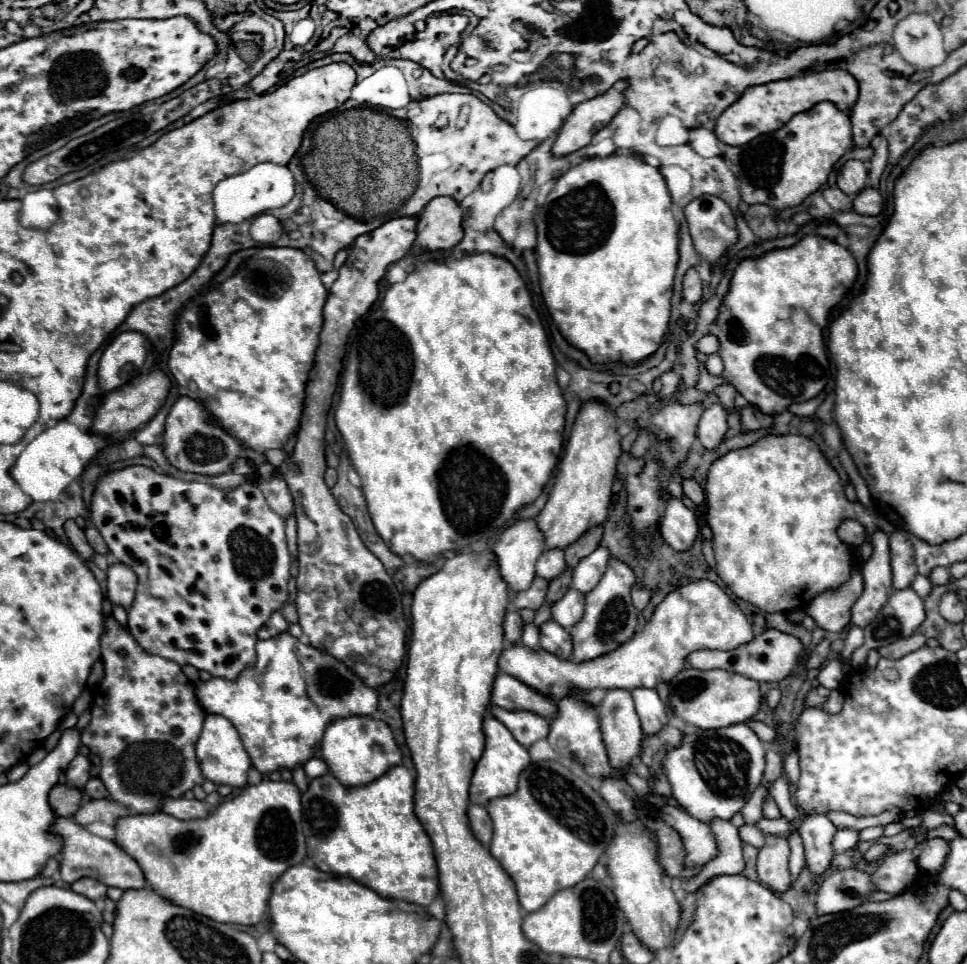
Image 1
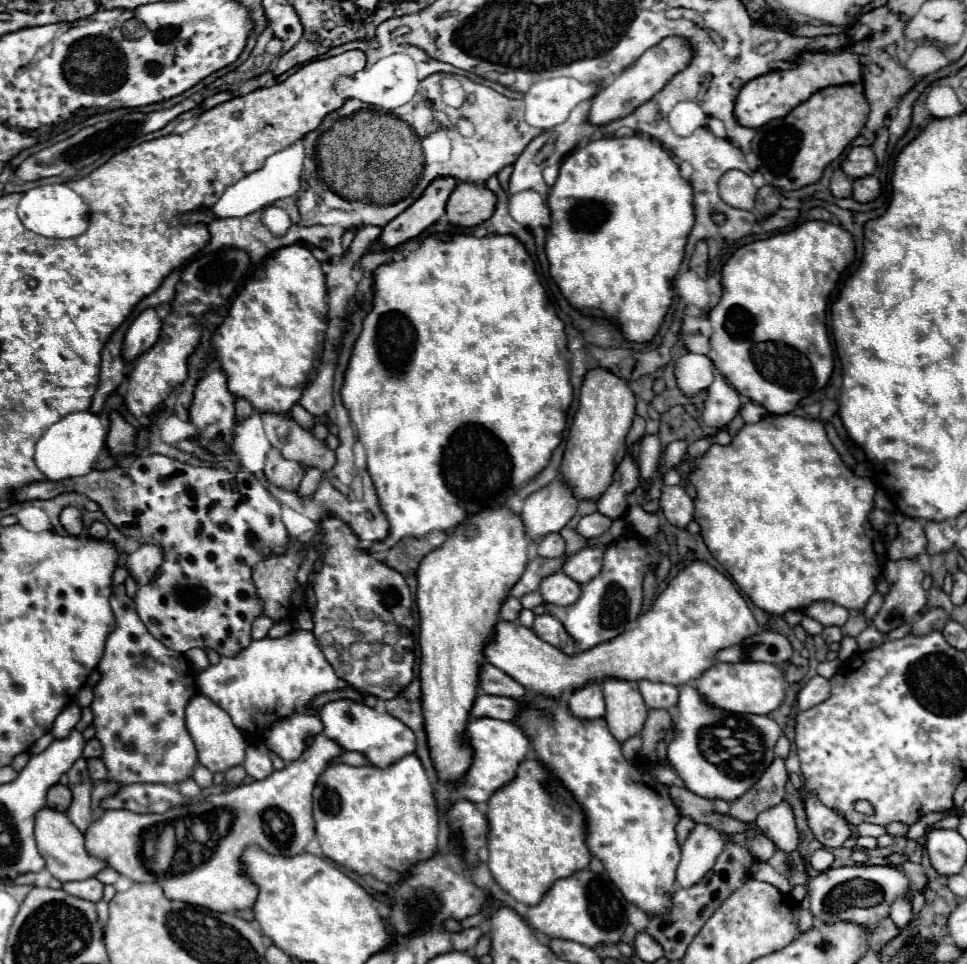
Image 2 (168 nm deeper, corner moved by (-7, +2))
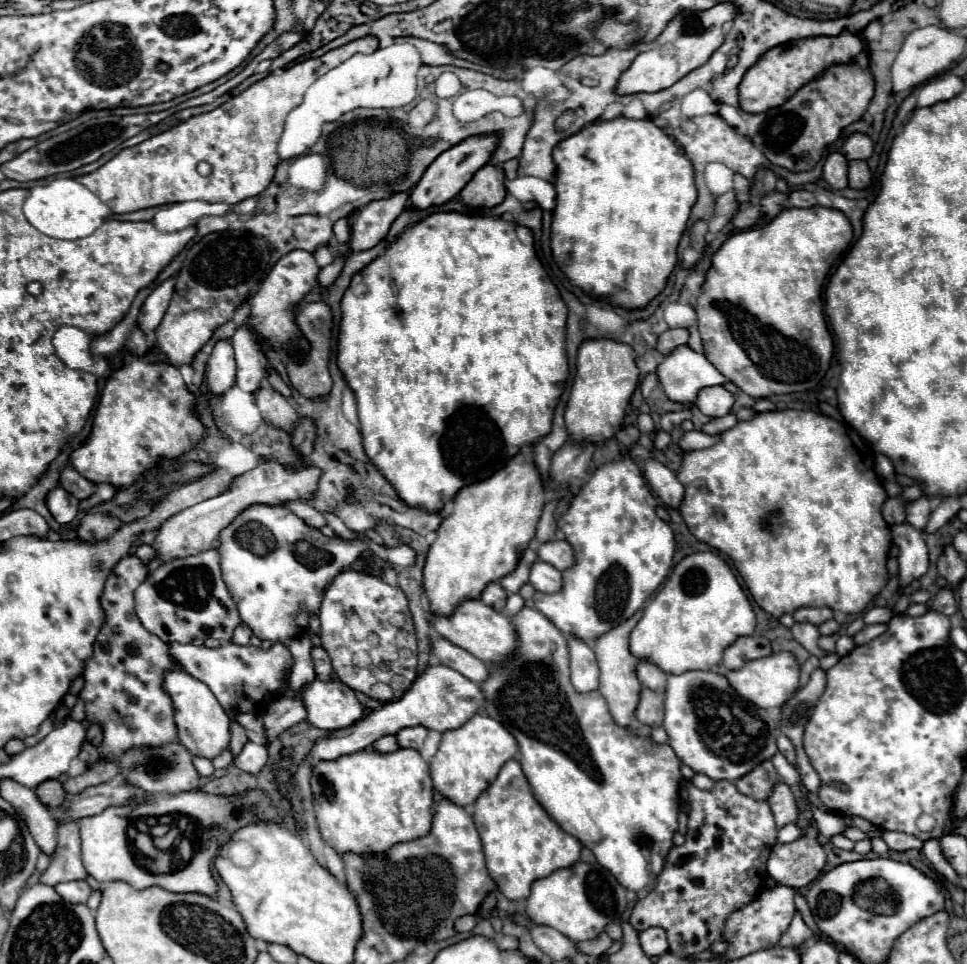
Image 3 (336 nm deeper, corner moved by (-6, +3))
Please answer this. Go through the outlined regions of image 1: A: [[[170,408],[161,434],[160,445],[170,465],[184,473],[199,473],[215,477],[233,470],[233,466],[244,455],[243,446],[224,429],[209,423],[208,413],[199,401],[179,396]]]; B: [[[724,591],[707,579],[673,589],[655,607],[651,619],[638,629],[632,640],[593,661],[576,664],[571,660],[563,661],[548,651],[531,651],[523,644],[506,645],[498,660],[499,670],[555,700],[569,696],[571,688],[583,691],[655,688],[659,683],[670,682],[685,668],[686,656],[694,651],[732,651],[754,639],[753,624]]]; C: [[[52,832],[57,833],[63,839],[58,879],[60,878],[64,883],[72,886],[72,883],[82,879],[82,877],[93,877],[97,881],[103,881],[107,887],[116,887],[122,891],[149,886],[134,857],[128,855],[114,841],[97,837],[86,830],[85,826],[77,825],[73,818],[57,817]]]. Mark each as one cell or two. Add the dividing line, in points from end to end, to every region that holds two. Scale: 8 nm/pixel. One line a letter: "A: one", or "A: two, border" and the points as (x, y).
A: one
B: one
C: one

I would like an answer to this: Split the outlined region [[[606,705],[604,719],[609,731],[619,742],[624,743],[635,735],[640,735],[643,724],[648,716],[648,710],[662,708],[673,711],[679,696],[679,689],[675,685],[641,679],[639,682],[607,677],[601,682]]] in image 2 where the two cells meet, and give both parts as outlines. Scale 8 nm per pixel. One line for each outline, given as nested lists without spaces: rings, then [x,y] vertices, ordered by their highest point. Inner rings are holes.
[[[607,677],[601,685],[606,705],[604,719],[611,734],[621,744],[629,737],[640,735],[648,716],[648,708],[638,682]]]
[[[641,679],[638,687],[648,710],[652,708],[675,710],[679,696],[677,686]]]

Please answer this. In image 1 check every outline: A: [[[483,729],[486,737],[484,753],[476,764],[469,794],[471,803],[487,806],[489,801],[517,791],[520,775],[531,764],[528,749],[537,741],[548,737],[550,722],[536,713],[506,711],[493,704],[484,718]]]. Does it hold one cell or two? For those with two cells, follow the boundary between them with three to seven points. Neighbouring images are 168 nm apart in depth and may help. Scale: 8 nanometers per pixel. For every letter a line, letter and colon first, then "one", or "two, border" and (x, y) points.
A: two, border (489, 714), (497, 717), (527, 750)

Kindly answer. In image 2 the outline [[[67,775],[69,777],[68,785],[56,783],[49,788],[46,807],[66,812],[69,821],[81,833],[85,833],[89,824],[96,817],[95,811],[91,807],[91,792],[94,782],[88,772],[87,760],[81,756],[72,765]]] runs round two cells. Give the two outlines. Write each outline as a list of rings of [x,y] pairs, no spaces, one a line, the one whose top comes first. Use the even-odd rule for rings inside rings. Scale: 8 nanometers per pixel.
[[[81,756],[72,765],[67,775],[72,800],[71,805],[67,808],[66,815],[81,833],[85,833],[86,829],[89,828],[89,824],[96,817],[95,811],[91,807],[91,792],[94,782],[88,772],[87,760]]]
[[[56,783],[49,788],[46,796],[47,805],[55,811],[67,812],[67,808],[71,805],[72,794],[68,785]]]

